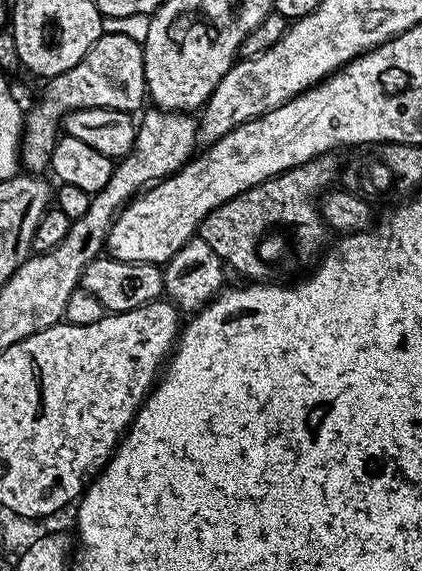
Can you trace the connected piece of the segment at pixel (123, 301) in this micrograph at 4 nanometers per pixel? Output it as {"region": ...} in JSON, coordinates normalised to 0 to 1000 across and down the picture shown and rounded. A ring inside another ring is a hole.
{"region":[[[474,415],[453,417],[417,448],[408,448],[382,464],[360,459],[296,459],[258,448],[220,452],[194,478],[192,506],[206,508],[246,532],[246,539],[265,550],[303,546],[355,529],[372,529],[386,520],[384,494],[393,499],[391,520],[422,538],[424,545],[467,546],[493,531],[507,527],[528,506],[526,473],[531,461],[502,434]]]}

